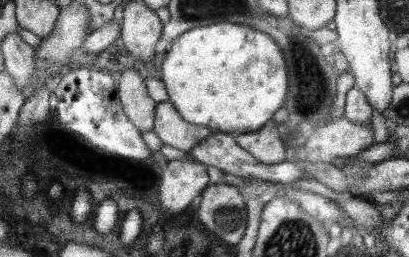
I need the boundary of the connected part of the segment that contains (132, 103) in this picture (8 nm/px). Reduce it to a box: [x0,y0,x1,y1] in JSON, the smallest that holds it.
[117,67,157,133]

